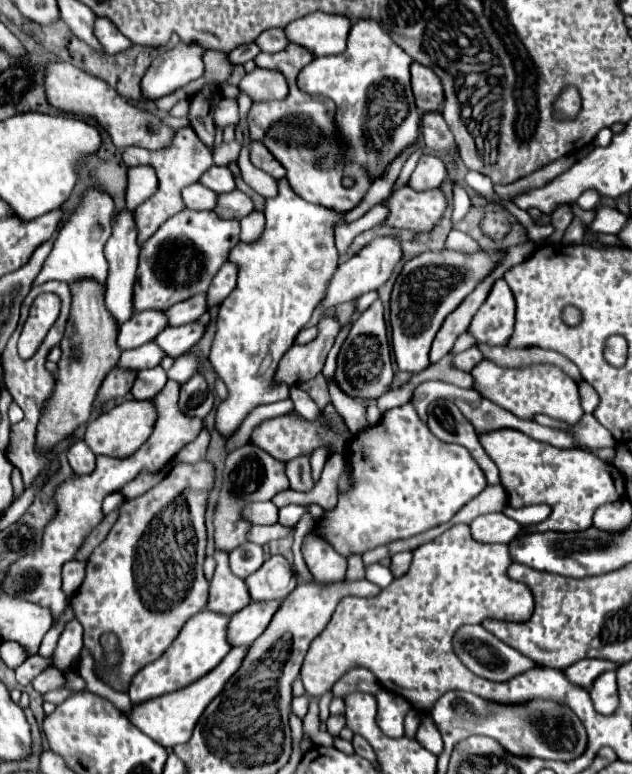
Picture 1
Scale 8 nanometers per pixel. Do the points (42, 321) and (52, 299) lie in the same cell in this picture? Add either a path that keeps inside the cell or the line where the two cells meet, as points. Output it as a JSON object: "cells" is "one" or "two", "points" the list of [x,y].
{"cells":"one","points":[[49,311]]}

